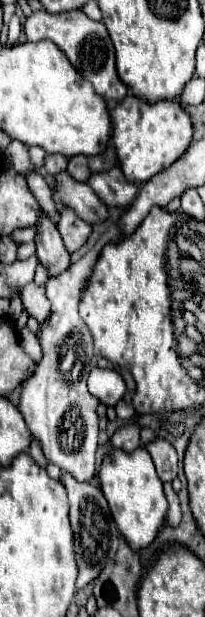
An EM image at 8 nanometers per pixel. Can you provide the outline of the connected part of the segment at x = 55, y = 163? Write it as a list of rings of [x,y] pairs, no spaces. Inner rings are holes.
[[[46,154],[46,164],[44,164],[44,168],[48,170],[48,174],[56,176],[58,172],[66,170],[66,162],[68,162],[68,158],[62,156],[62,154]]]

